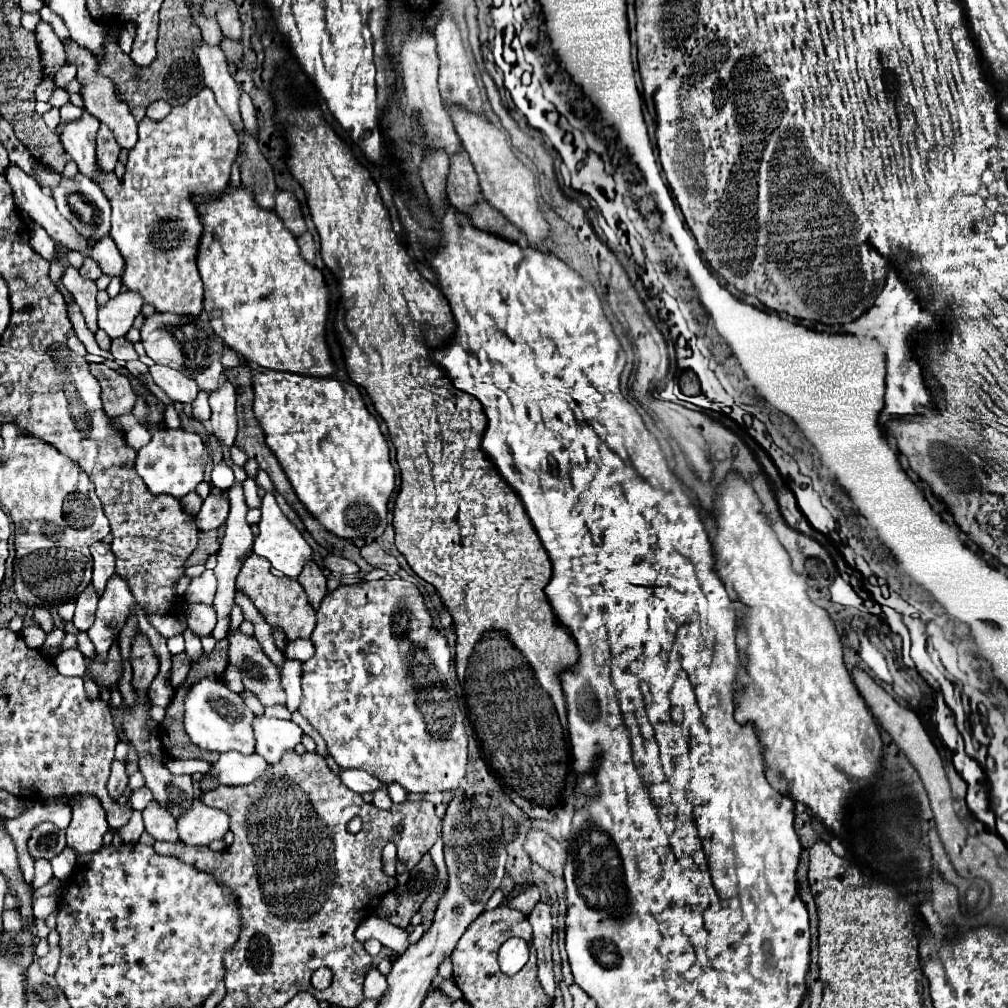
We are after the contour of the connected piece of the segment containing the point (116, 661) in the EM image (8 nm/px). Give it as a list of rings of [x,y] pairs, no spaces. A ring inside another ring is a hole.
[[[116,641],[108,653],[106,663],[100,663],[98,657],[88,661],[88,673],[94,677],[96,683],[102,683],[106,687],[110,687],[112,683],[118,683],[118,679],[120,679],[120,649],[118,649]]]

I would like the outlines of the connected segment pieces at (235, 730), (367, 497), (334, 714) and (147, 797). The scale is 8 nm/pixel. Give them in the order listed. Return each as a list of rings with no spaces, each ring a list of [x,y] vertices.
[[[202,679],[190,687],[184,699],[184,729],[194,745],[200,749],[226,753],[254,753],[254,731],[252,731],[254,713],[244,705],[242,697],[232,693],[222,681]]]
[[[258,371],[254,373],[252,377],[252,387],[254,387],[254,415],[260,419],[260,427],[266,435],[266,445],[270,447],[272,455],[278,459],[278,463],[282,465],[284,473],[288,475],[298,499],[304,503],[304,507],[334,535],[338,537],[344,537],[344,539],[362,539],[362,541],[376,541],[382,537],[384,529],[386,529],[386,515],[388,515],[388,499],[394,491],[394,469],[392,469],[392,463],[390,463],[390,449],[388,449],[388,443],[380,431],[380,425],[378,421],[370,415],[370,411],[366,409],[364,401],[362,401],[362,395],[358,391],[358,387],[350,381],[338,381],[338,379],[314,379],[314,377],[308,377],[308,375],[294,375],[290,371]]]
[[[402,577],[340,585],[324,597],[316,617],[318,623],[310,637],[316,653],[302,663],[304,701],[300,713],[324,737],[330,757],[342,769],[362,769],[378,781],[398,783],[410,793],[458,793],[468,755],[464,713],[450,671],[452,653],[448,641],[434,627],[418,587]]]
[[[140,787],[138,791],[132,793],[130,797],[130,805],[132,809],[138,809],[138,811],[144,811],[144,807],[152,801],[152,791],[148,787]]]

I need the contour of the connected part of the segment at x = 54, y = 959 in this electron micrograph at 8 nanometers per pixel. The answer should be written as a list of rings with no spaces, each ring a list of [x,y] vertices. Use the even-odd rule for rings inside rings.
[[[60,947],[50,949],[50,953],[48,953],[46,957],[40,957],[40,959],[38,959],[40,969],[42,969],[46,975],[54,975],[56,969],[58,969],[58,957],[60,957]]]

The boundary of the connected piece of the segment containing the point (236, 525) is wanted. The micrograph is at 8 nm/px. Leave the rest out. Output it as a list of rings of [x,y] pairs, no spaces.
[[[234,483],[230,489],[228,489],[228,501],[230,501],[230,515],[224,523],[224,539],[222,539],[222,547],[218,551],[218,557],[216,557],[216,567],[214,567],[214,573],[216,573],[216,579],[218,579],[218,591],[216,591],[216,597],[214,597],[214,603],[212,607],[216,609],[218,613],[218,623],[212,631],[212,637],[216,641],[224,639],[226,633],[228,633],[228,627],[230,627],[230,613],[232,613],[232,607],[236,605],[234,603],[234,595],[236,595],[236,575],[240,573],[240,567],[242,567],[242,561],[246,555],[252,553],[252,545],[254,545],[254,535],[252,535],[252,527],[250,523],[246,521],[246,513],[248,513],[248,505],[244,501],[244,491],[242,491],[242,483]]]

